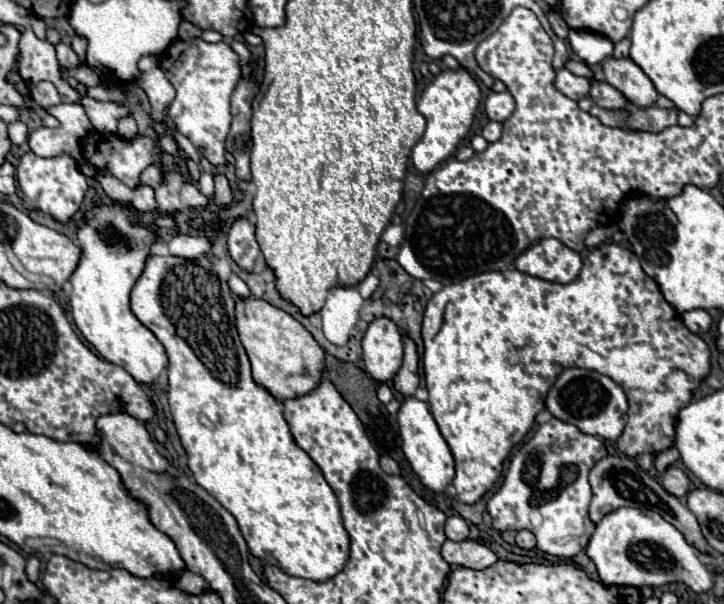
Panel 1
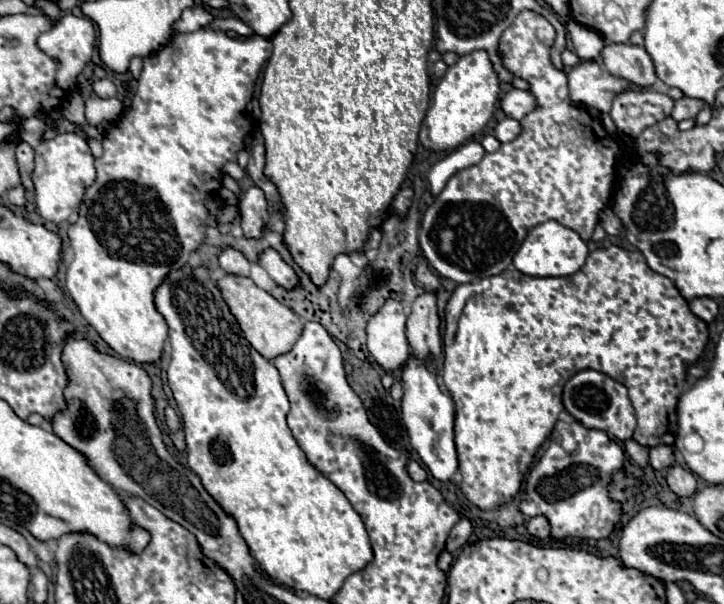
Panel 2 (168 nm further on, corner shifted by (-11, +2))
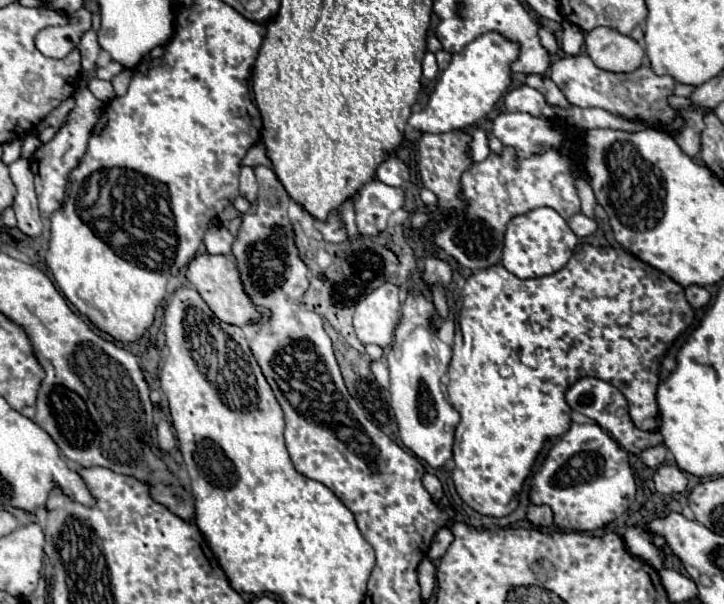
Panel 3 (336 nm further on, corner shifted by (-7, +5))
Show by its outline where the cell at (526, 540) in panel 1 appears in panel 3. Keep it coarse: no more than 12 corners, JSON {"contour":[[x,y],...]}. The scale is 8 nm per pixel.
{"contour":[[528,506],[528,520],[536,528],[552,526],[548,506]]}

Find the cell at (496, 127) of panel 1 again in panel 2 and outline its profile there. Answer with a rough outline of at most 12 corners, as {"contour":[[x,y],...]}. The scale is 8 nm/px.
{"contour":[[506,117],[496,125],[494,137],[514,141],[522,131],[516,119]]}

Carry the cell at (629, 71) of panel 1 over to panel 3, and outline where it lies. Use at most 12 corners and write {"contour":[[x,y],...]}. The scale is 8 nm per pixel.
{"contour":[[604,26],[586,32],[598,68],[634,72],[646,60],[636,40]]}

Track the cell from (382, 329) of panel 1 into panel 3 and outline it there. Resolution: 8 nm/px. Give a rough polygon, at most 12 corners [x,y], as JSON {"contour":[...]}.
{"contour":[[382,284],[356,306],[362,344],[392,344],[398,286]]}

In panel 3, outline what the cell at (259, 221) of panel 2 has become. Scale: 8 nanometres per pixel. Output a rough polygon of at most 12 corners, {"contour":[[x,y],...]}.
{"contour":[[254,168],[240,172],[240,196],[250,204],[256,202],[258,182]]}

